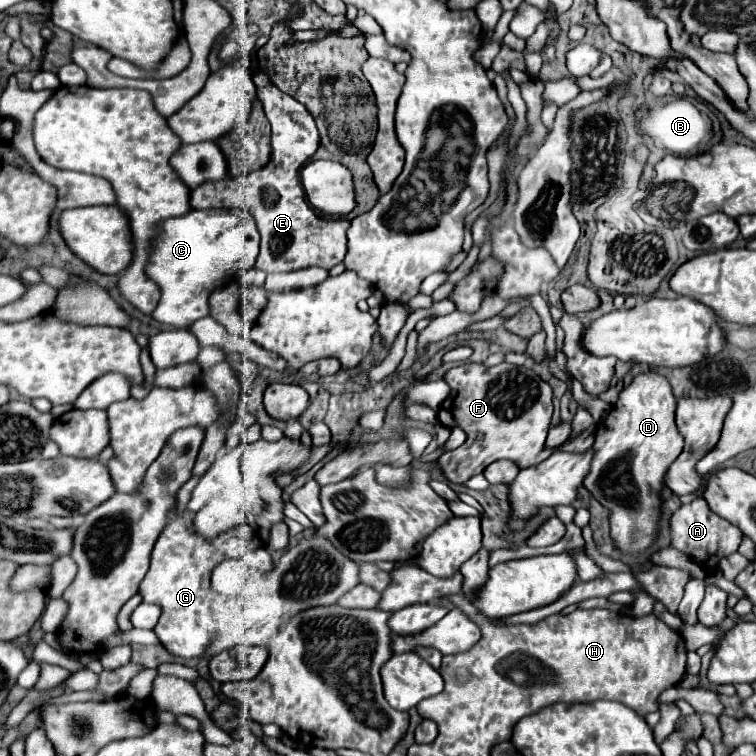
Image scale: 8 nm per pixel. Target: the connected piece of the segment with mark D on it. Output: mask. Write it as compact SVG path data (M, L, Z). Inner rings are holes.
M648 370L622 390L620 400L596 430L596 454L582 486L610 512L614 546L630 556L640 556L658 540L664 474L684 448L684 438L674 424L674 410L676 398L668 380Z

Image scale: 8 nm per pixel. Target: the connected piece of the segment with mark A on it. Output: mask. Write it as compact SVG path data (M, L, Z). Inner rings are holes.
M696 498L690 504L680 506L672 516L672 546L686 552L698 566L710 572L718 568L718 562L724 556L730 556L732 552L738 550L742 536L744 534L736 526L714 514L704 498Z

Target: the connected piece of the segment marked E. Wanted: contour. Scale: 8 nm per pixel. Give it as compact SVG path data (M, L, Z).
M276 86L258 90L258 98L264 106L264 114L272 126L272 156L268 164L256 172L240 178L222 178L218 182L204 182L190 194L192 208L240 208L248 210L260 230L260 254L256 258L258 270L264 272L294 272L310 266L330 270L340 264L346 254L346 230L348 218L324 218L308 202L302 190L300 170L314 156L320 144L320 136L312 114L304 104L284 94Z

